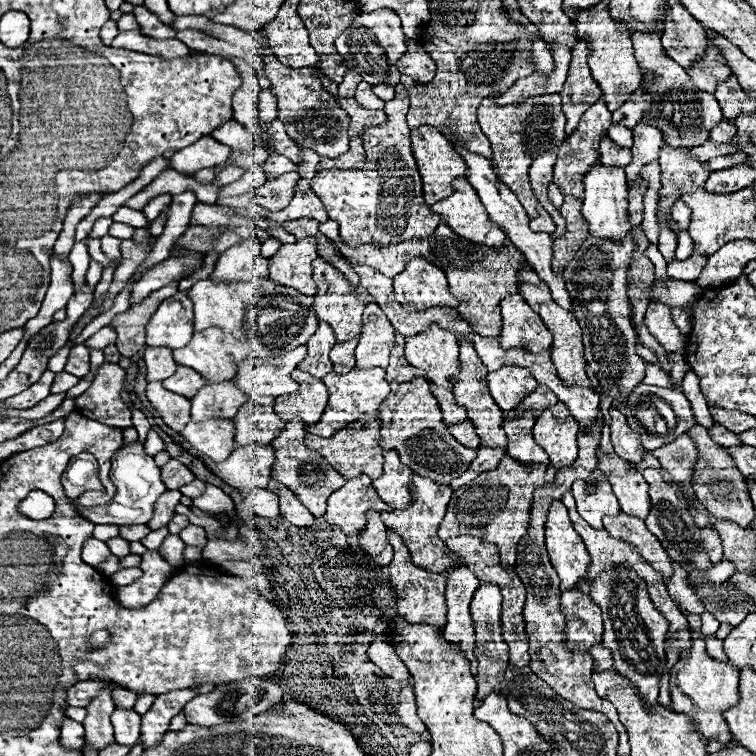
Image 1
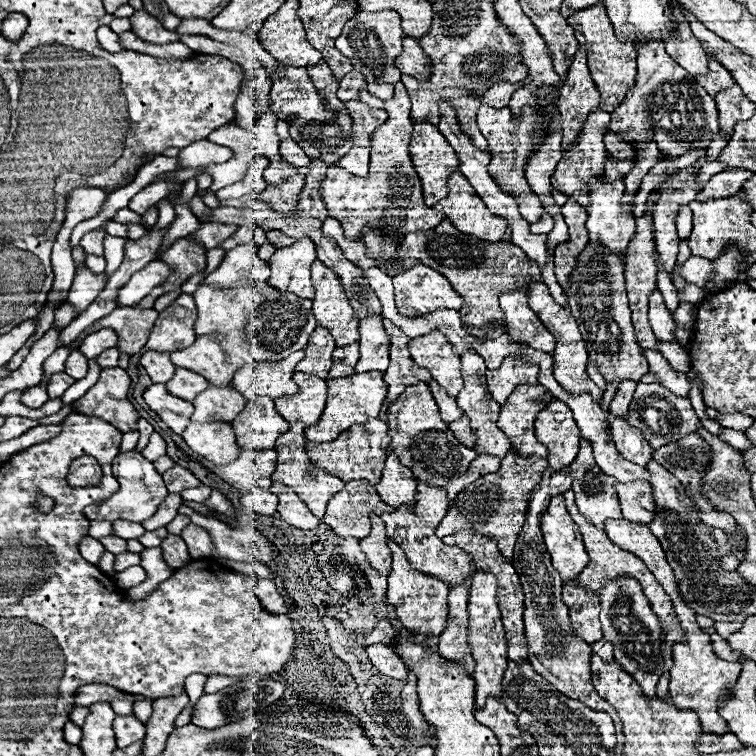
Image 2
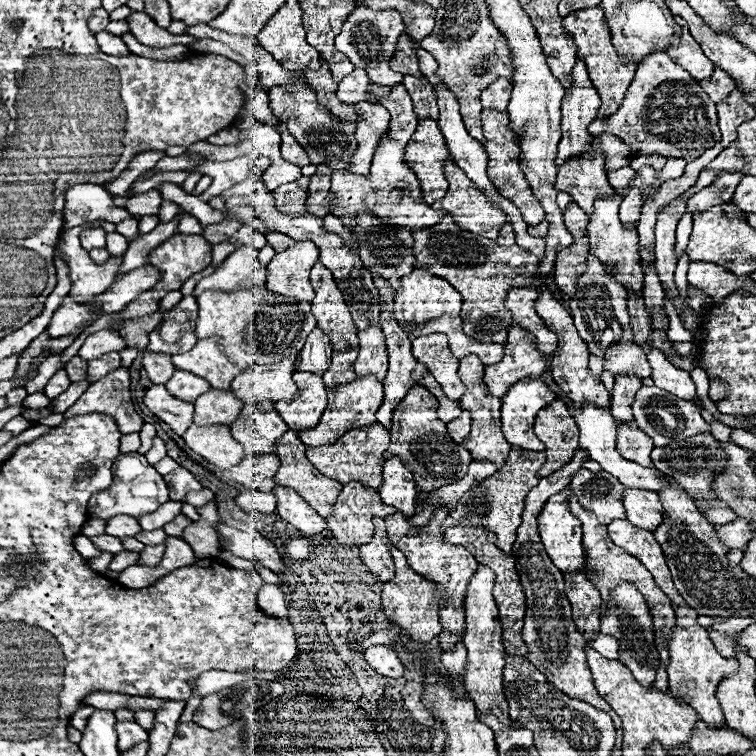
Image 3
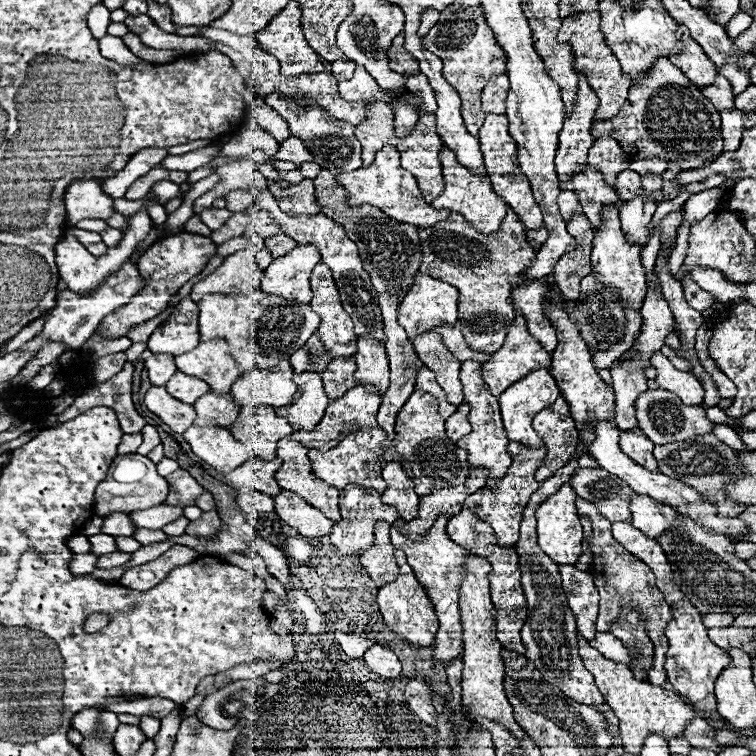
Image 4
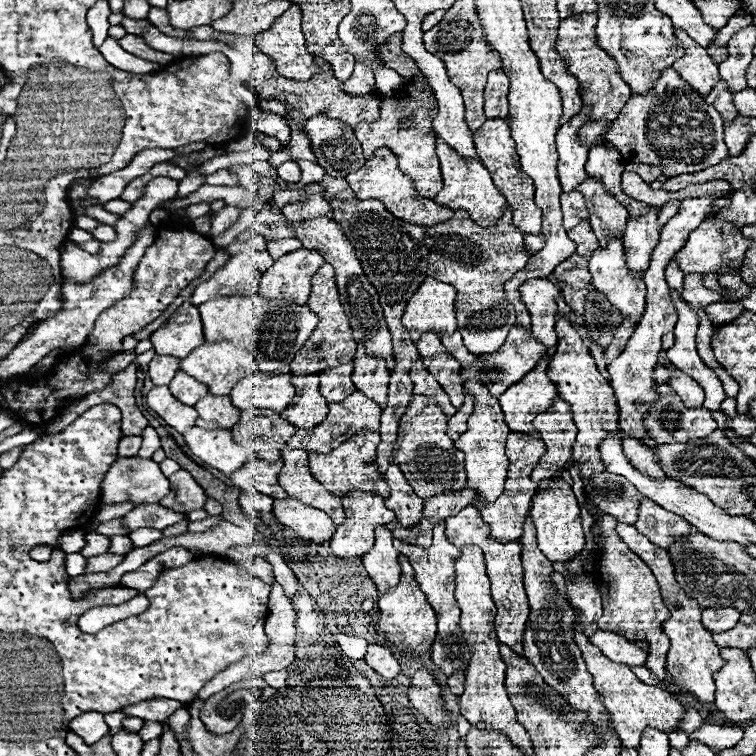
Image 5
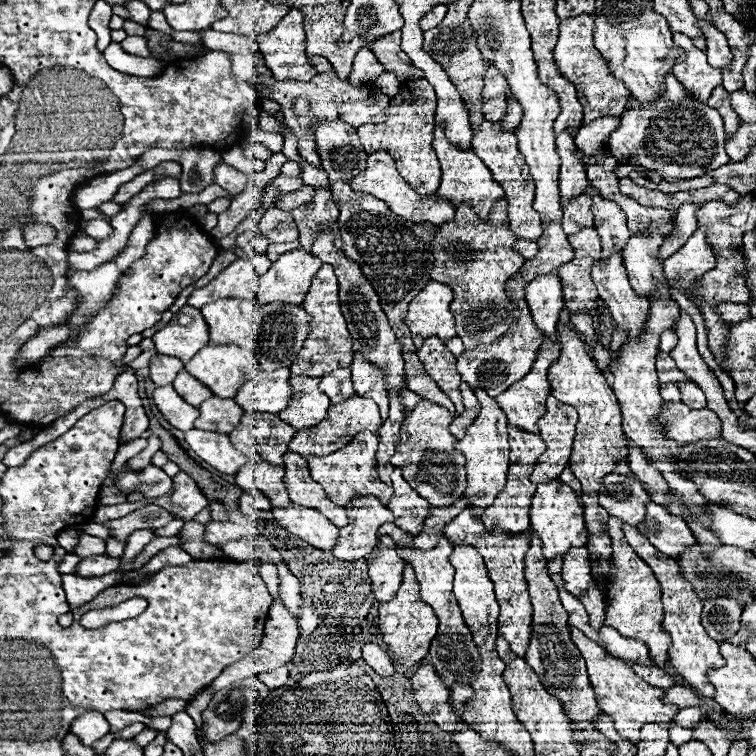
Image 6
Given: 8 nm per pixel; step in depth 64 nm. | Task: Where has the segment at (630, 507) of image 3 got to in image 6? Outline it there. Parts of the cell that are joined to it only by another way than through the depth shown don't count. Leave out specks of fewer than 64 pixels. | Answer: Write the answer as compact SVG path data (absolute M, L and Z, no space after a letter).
M648 502L648 512L644 522L638 526L638 532L644 534L662 554L670 558L680 558L688 546L696 544L696 538L690 534L690 528L680 516L668 514L662 506Z

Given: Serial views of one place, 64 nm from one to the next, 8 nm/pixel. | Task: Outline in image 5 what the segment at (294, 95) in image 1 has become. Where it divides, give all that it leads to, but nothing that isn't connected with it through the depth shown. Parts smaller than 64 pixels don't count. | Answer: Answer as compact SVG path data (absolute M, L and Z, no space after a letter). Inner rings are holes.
M262 100L262 102L260 102L260 108L262 108L264 112L270 112L270 114L286 116L286 108L284 108L282 102L278 102L278 100ZM318 114L306 122L304 130L312 140L312 152L316 154L318 164L332 178L346 178L346 174L358 172L366 164L350 124Z

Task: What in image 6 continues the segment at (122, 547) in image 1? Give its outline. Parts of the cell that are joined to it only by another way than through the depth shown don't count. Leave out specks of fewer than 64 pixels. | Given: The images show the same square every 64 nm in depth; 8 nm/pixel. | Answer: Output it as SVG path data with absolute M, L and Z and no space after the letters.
M84 532L78 536L78 544L74 546L74 550L70 550L70 554L76 554L80 558L98 556L98 554L104 554L104 552L106 552L106 544L100 538L84 534Z

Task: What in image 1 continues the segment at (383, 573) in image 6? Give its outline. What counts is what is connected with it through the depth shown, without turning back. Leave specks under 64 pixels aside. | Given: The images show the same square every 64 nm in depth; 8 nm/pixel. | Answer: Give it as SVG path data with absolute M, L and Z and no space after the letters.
M370 510L366 518L366 530L358 536L360 546L366 554L370 554L376 560L378 566L388 566L392 562L392 546L386 540L386 526L380 520L380 512Z

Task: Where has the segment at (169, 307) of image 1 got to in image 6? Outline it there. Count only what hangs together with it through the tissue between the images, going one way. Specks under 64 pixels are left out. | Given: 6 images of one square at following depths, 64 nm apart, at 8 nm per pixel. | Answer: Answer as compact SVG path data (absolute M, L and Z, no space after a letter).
M184 306L166 328L152 336L158 354L170 354L184 364L208 344L208 326L200 310Z

